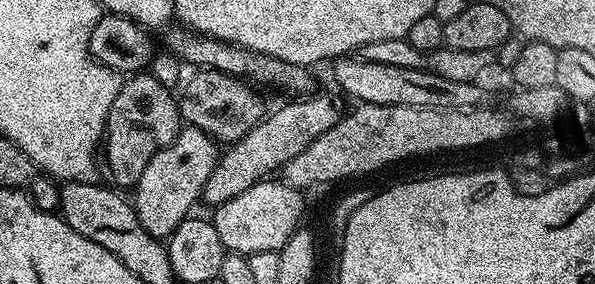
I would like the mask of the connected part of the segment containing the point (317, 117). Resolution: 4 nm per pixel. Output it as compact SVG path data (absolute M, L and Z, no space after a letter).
M317 95L293 98L290 99L293 100L290 104L285 104L274 112L272 109L245 137L228 145L220 153L215 170L205 184L204 203L209 203L209 206L222 204L224 200L238 196L259 181L272 177L291 158L295 158L295 154L307 150L307 146L311 146L311 142L315 142L319 134L327 134L331 126L338 124L343 115L340 102L333 96Z

